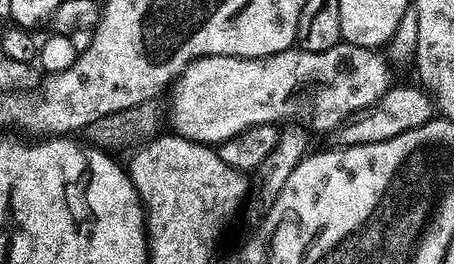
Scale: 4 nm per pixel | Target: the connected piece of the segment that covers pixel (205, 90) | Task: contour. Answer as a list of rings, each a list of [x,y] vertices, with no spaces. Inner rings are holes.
[[[343,42],[321,52],[304,52],[293,46],[273,56],[202,56],[187,64],[171,85],[172,105],[168,108],[168,116],[172,119],[171,131],[188,140],[215,146],[256,124],[262,124],[264,116],[272,116],[272,110],[266,110],[266,106],[272,104],[317,104],[318,107],[322,104],[357,104],[359,108],[365,108],[388,91],[387,67],[389,65],[379,51]]]

